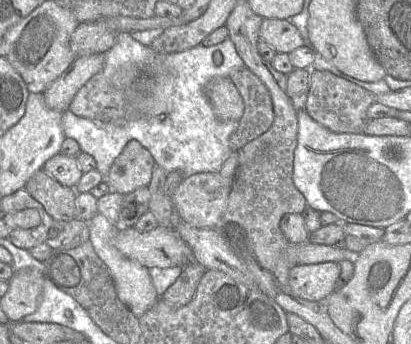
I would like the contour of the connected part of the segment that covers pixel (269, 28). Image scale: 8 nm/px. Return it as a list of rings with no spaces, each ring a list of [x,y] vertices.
[[[277,18],[263,19],[259,40],[266,42],[277,53],[287,54],[305,44],[298,29],[290,20]]]

